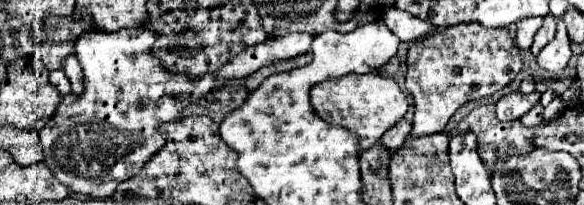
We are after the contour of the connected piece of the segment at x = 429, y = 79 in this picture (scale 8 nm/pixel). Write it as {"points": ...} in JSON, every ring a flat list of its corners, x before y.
{"points":[[461,23,415,41,407,53,405,87,415,101,415,119,409,137,443,131,451,115,467,101,491,97,507,87,523,69,523,59,507,27,485,29,479,23]]}

